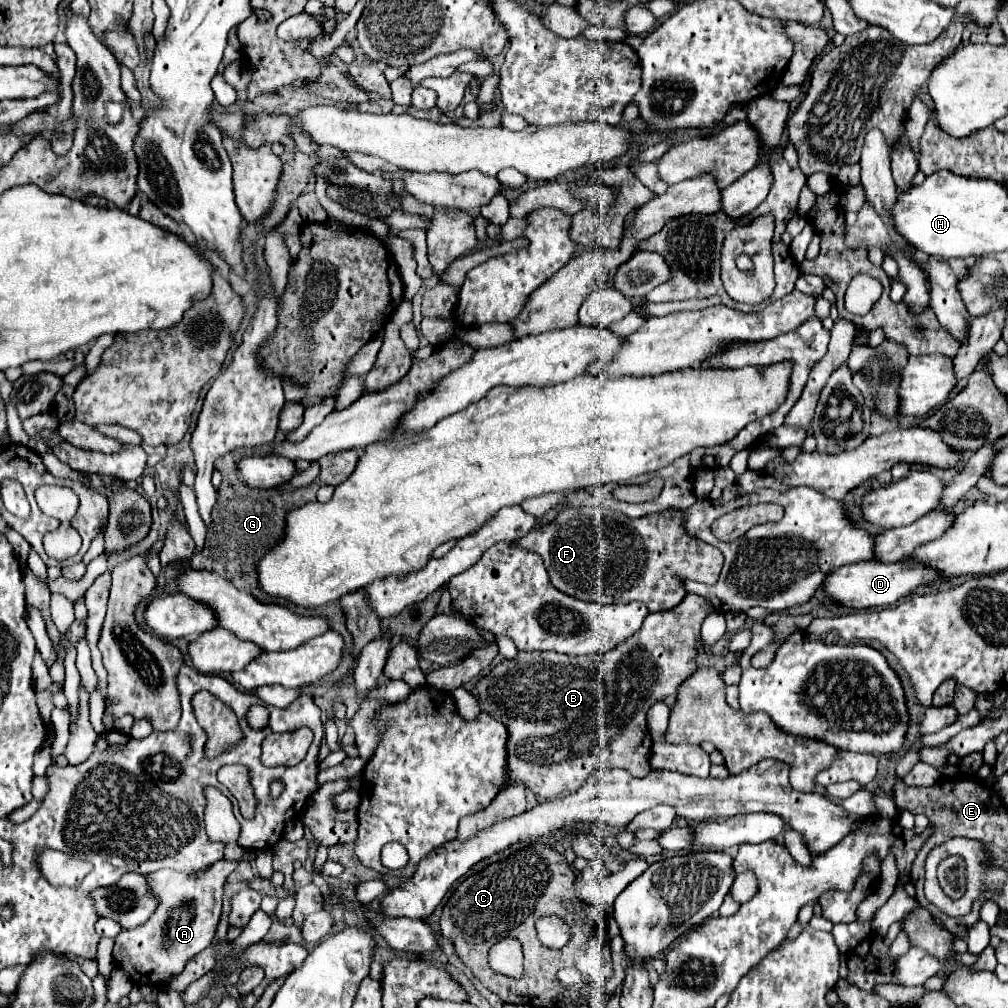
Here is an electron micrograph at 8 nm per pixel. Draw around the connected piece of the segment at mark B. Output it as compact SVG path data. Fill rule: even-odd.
M688 594L676 608L672 610L664 610L664 612L654 612L648 614L642 628L638 632L634 632L634 636L630 636L630 640L624 640L624 644L618 644L618 648L614 652L606 652L600 656L566 656L560 652L518 652L516 658L512 660L502 660L500 664L496 664L484 678L480 678L476 682L476 686L470 690L480 704L480 710L494 716L496 720L500 720L502 724L506 724L508 728L508 768L510 768L510 780L514 780L514 784L524 784L528 786L536 796L544 798L544 800L554 800L560 794L570 794L576 792L582 782L586 780L586 776L598 766L598 764L610 764L610 766L618 766L628 770L632 776L648 776L650 774L650 766L646 764L648 756L650 756L650 746L652 746L652 738L650 732L646 728L646 712L650 710L650 706L654 706L656 702L664 702L668 704L668 708L672 708L676 704L678 698L678 686L692 676L698 668L696 668L696 642L700 640L700 624L704 622L704 618L708 616L708 611L714 611L715 608L711 602L696 596L696 594Z

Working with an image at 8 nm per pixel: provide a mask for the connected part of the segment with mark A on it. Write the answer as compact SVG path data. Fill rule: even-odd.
M220 860L202 876L186 876L176 870L158 870L146 874L150 888L160 900L154 916L138 928L120 930L112 956L124 972L134 980L134 984L160 984L170 976L178 976L186 962L192 960L198 952L210 946L218 918L222 914L222 892L226 878L238 868L238 862Z

